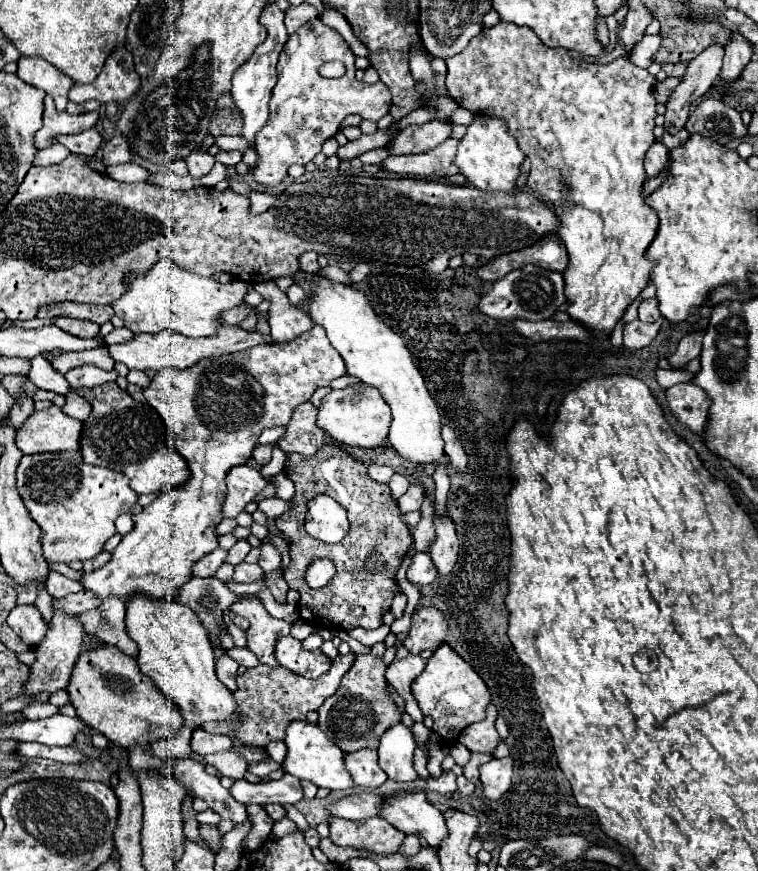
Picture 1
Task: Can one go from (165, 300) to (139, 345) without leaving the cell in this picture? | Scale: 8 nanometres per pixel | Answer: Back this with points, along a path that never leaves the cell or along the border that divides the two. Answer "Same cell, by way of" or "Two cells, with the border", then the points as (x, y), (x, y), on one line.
Two cells, with the border (107, 346), (127, 342), (136, 334), (157, 334), (168, 330), (191, 336), (192, 338), (207, 337)

